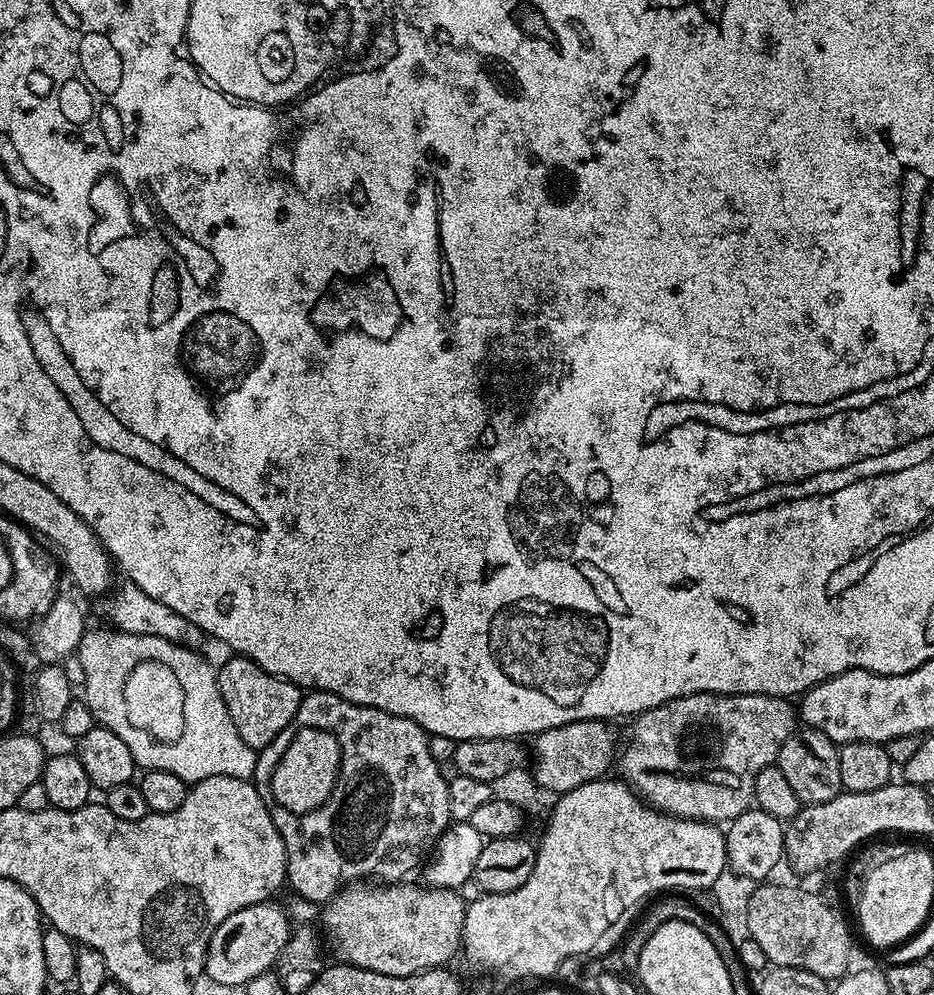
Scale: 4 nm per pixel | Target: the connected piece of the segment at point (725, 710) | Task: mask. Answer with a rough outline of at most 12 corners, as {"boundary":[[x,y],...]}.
{"boundary":[[674,698],[631,721],[618,776],[717,826],[754,804],[798,712]]}

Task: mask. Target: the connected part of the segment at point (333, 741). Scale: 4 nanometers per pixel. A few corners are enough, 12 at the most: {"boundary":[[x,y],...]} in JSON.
{"boundary":[[296,726],[266,806],[304,824],[330,790],[338,732]]}

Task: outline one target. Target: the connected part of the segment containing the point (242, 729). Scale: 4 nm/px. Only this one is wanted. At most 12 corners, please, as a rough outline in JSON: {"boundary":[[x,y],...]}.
{"boundary":[[239,654],[218,686],[242,742],[265,748],[298,714],[300,685]]}

